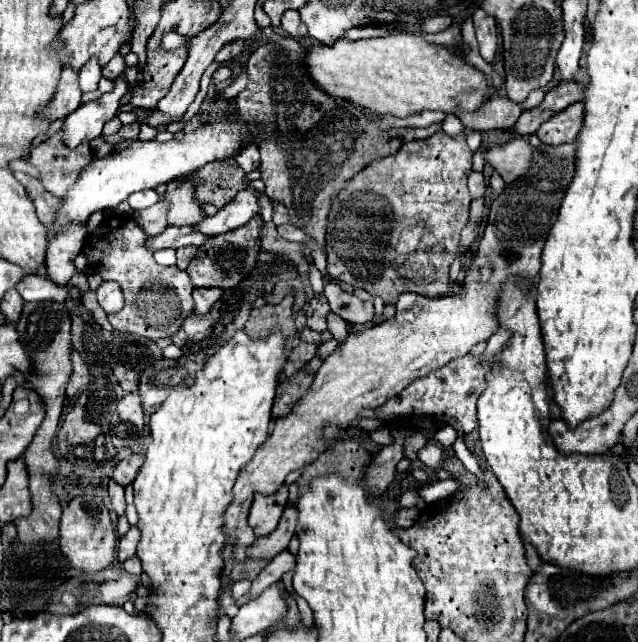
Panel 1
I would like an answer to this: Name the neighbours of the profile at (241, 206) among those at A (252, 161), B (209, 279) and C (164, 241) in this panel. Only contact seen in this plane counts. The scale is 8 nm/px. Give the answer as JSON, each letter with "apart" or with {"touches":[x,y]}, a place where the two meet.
{"A":"apart","B":{"touches":[235,227]},"C":{"touches":[199,231]}}

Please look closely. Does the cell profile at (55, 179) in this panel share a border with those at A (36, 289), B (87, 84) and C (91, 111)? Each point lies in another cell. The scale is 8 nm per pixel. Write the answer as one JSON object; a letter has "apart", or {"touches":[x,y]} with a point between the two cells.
{"A":"apart","B":"apart","C":{"touches":[66,146]}}

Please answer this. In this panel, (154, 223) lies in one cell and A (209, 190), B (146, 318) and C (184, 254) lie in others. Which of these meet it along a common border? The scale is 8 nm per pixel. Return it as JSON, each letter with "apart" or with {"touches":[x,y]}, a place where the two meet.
{"A":"apart","B":{"touches":[139,225]},"C":"apart"}

